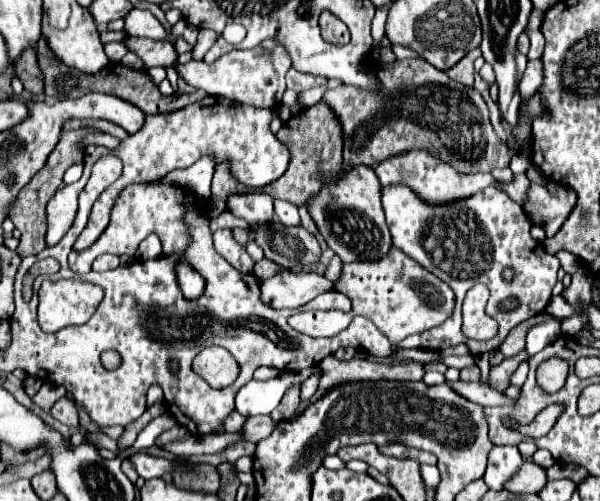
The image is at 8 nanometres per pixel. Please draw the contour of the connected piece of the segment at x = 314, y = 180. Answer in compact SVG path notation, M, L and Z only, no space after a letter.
M318 102L310 108L300 110L296 116L292 116L278 130L276 136L280 142L288 144L288 148L292 152L292 164L282 178L278 178L270 186L264 186L262 192L270 194L272 198L288 200L296 206L304 206L306 200L310 196L314 196L314 192L318 192L326 184L326 180L336 176L342 168L342 126L340 126L340 120L336 118L334 110L328 104Z

